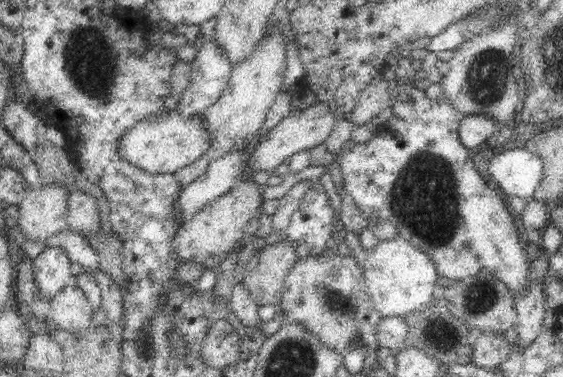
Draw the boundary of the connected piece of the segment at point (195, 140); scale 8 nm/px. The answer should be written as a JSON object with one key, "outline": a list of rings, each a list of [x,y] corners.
{"outline":[[[176,108],[168,111],[159,111],[157,114],[147,116],[136,123],[125,135],[119,139],[119,156],[133,166],[149,174],[175,174],[179,169],[184,169],[194,161],[198,161],[211,147],[211,136],[204,130],[203,114],[193,115],[185,119],[176,112]]]}

